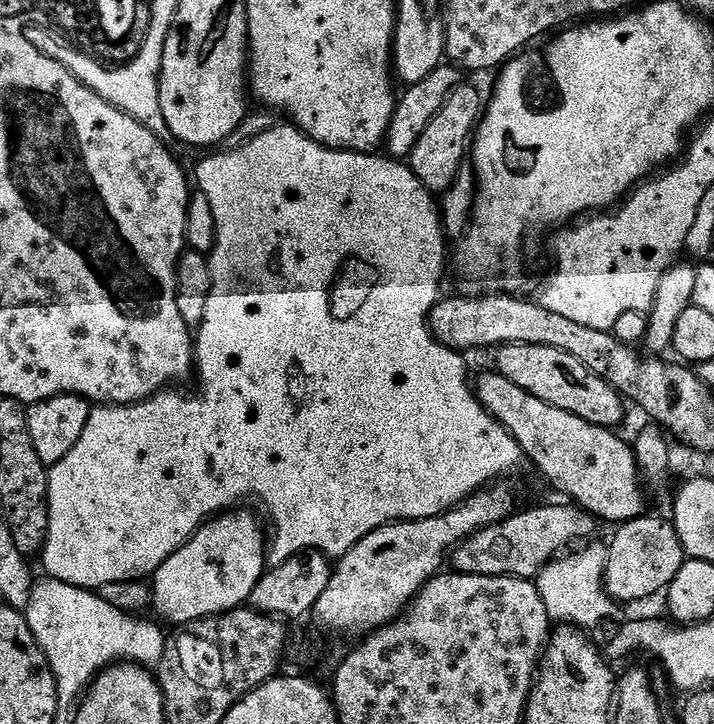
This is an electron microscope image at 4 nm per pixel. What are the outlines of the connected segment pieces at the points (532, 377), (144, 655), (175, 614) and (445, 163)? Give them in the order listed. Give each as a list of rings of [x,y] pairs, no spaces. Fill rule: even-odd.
[[[506,344],[496,354],[495,371],[510,378],[514,386],[522,386],[522,390],[534,394],[534,398],[542,398],[542,402],[550,402],[550,406],[558,406],[558,410],[578,414],[578,418],[594,426],[619,429],[624,420],[624,397],[614,386],[598,378],[598,374],[586,370],[578,358],[570,358],[570,354],[562,354],[562,350],[554,350],[550,346],[529,344]]]
[[[51,578],[43,579],[37,579],[32,585],[26,615],[30,630],[52,667],[56,695],[61,701],[79,701],[97,675],[117,662],[159,665],[164,657],[166,632],[159,628],[161,625],[155,619],[144,620],[148,618],[118,610],[118,606],[112,606],[101,598],[99,591],[91,588],[79,588]]]
[[[225,510],[207,524],[201,524],[192,538],[173,556],[166,558],[166,562],[162,562],[160,569],[151,577],[151,607],[154,612],[156,608],[155,615],[161,621],[169,620],[176,624],[172,626],[183,626],[194,620],[204,620],[207,616],[221,616],[223,612],[232,612],[251,601],[254,586],[258,586],[266,571],[266,532],[264,536],[263,526],[250,513],[240,511],[244,510]]]
[[[462,82],[450,94],[450,98],[446,98],[442,110],[434,114],[430,126],[422,130],[422,138],[418,138],[410,157],[410,167],[429,192],[447,192],[461,168],[465,167],[466,157],[470,152],[470,141],[484,115],[485,107],[485,97],[480,97],[479,90],[468,82]]]

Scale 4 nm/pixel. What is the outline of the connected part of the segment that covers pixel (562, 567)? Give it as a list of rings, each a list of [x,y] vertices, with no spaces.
[[[585,543],[579,550],[569,551],[550,561],[540,571],[539,576],[535,577],[538,594],[542,594],[542,602],[546,602],[549,621],[589,630],[588,628],[598,627],[603,620],[610,619],[612,611],[618,608],[617,601],[604,588],[604,567],[608,561],[608,549],[603,543],[592,543]]]

